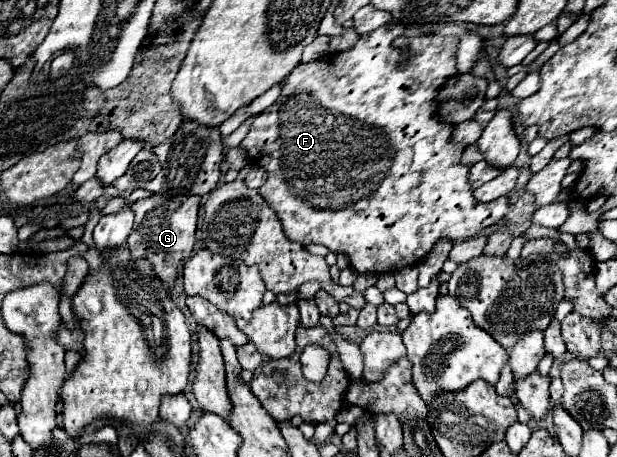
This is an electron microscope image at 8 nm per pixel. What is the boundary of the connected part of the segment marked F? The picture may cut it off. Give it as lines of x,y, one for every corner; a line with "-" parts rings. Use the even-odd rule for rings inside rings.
390,21
382,27
378,27
376,31
372,31
370,35
362,35
360,41
344,51
344,53
334,53
334,55
326,55
320,57
312,63
302,63
298,65
298,69
294,69
294,73
290,73
282,95
278,97
278,101
268,107
266,111
262,111
256,121
252,123
248,135
244,137
244,141
240,143
246,151
252,163
260,165
266,169
268,179
266,183
258,189
262,199
276,211
276,215
282,221
284,233
290,241
296,241
300,245
308,245
308,243
318,243
328,247
334,253
346,253
354,271
360,275
380,275
380,273
394,273
406,265
416,265
418,261
422,261
430,249
440,241
440,239
448,239
452,243
456,241
464,241
468,237
478,235
484,227
490,227
494,223
498,223
510,207
510,199
508,197
498,197
490,203
478,203
476,199
472,199
472,189
468,183
468,171
470,167
464,167
460,163
462,151
464,147
458,145
456,141
450,139
450,125
442,125
438,121
438,117
434,117
434,97
438,93
438,89
446,83
446,77
452,77
456,73
456,45
458,39
456,37
424,37
424,35
412,35
408,39
408,51
410,51
410,61
406,67
398,67
398,59
400,59
400,49
396,49
392,43
394,39
402,35
402,25
396,21

